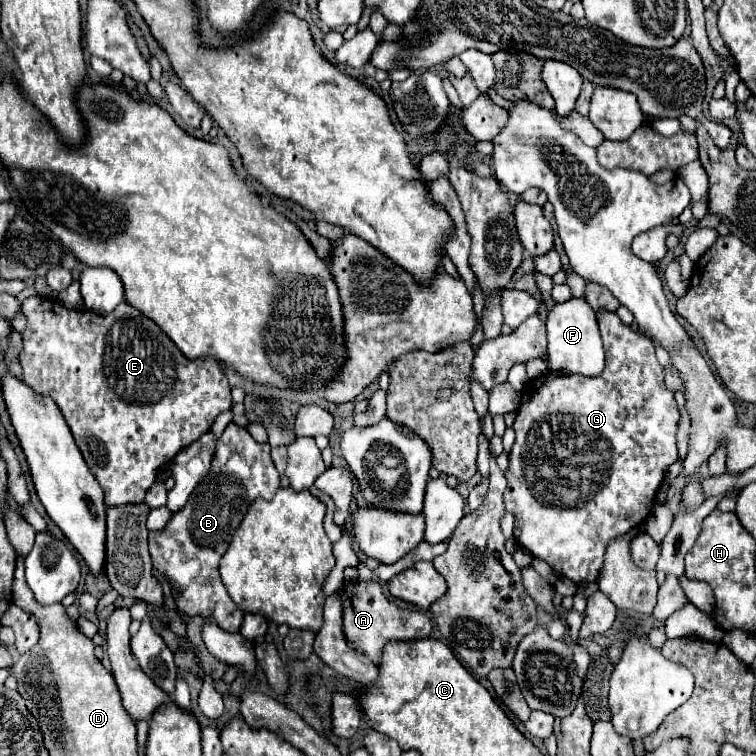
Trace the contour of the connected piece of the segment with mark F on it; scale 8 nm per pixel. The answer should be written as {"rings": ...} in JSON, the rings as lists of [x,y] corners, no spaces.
{"rings":[[[585,297],[581,299],[571,299],[567,303],[555,305],[549,311],[547,317],[547,349],[549,349],[549,361],[551,361],[551,371],[569,375],[601,375],[605,367],[605,353],[603,353],[603,343],[601,335],[597,329],[597,319],[595,311],[587,303]]]}

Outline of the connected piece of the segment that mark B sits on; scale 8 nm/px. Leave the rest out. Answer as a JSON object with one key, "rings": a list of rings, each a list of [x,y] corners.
{"rings":[[[229,423],[219,437],[209,473],[213,473],[213,479],[195,487],[187,505],[171,515],[167,527],[149,533],[149,553],[153,559],[153,571],[171,585],[177,611],[189,617],[211,619],[221,629],[239,633],[245,613],[233,605],[219,575],[219,561],[229,549],[229,541],[253,501],[257,497],[269,501],[281,487],[281,475],[271,459],[269,445],[257,443],[247,427],[235,423]]]}

